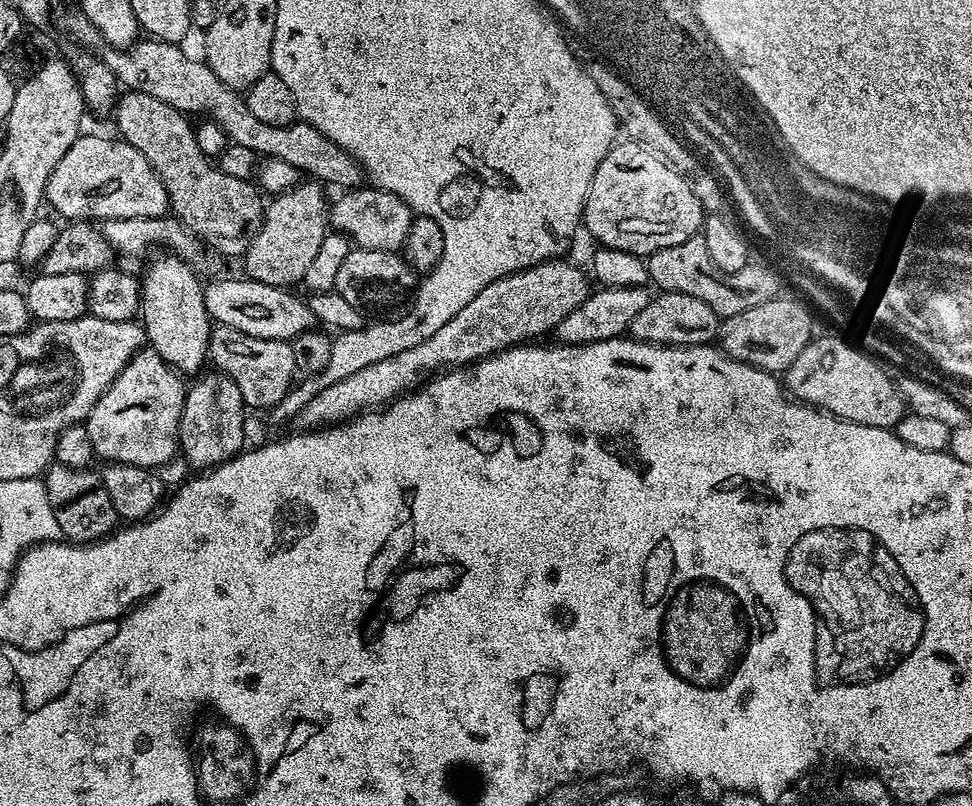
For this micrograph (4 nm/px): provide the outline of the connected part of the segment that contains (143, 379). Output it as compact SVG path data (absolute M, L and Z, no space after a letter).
M151 346L137 352L131 362L120 371L118 378L114 378L114 382L102 394L102 398L94 402L88 415L86 427L96 456L104 462L116 461L153 470L163 469L165 464L177 459L180 443L178 426L182 418L185 391L185 377L175 368L171 368Z

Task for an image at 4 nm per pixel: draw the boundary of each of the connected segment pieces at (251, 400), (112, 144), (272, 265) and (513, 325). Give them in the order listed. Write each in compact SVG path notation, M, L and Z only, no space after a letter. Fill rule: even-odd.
M221 326L213 327L210 334L208 360L213 369L225 372L227 376L234 378L249 409L271 410L275 404L282 402L282 398L286 398L298 376L289 341L254 338L238 330Z
M81 134L62 154L62 162L54 166L54 170L48 179L48 185L44 188L47 203L52 203L52 208L57 212L57 217L65 216L65 221L86 220L89 222L103 222L114 218L154 218L163 216L169 211L168 194L166 186L162 184L162 178L146 162L146 158L134 146L127 144L125 140L108 136L88 136Z
M301 182L267 201L264 221L242 257L242 272L247 279L287 289L303 281L310 261L318 255L322 246L322 238L330 231L330 200L324 197L323 190L319 183Z
M564 258L547 260L490 282L486 290L474 294L474 298L470 298L470 302L466 302L466 306L462 306L462 310L458 310L446 326L441 326L432 337L426 338L426 342L418 342L418 346L402 350L402 354L394 358L374 362L374 366L366 366L358 370L358 374L350 374L350 378L342 378L342 382L334 382L314 394L314 398L302 406L299 427L315 430L351 420L361 412L375 410L391 404L398 396L408 395L417 385L441 370L475 364L495 352L535 341L543 337L540 336L543 332L555 333L558 322L562 322L574 306L582 306L590 291L589 273L566 261Z

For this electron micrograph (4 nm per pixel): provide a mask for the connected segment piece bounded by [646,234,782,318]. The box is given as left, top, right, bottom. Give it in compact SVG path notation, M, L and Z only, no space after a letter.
M697 234L689 238L686 242L678 242L678 246L666 246L662 250L652 253L651 256L647 257L646 263L648 265L648 279L654 285L657 284L657 289L660 292L677 292L678 294L690 294L694 298L702 298L702 302L706 302L706 306L710 306L710 310L714 310L722 318L733 316L734 314L742 314L742 310L750 310L750 306L762 306L762 302L767 300L777 299L781 295L780 282L781 277L769 271L760 271L759 269L752 269L752 271L738 270L731 274L718 270L718 266L714 266L714 258L710 258L710 250L706 250L706 242L704 241L703 235Z

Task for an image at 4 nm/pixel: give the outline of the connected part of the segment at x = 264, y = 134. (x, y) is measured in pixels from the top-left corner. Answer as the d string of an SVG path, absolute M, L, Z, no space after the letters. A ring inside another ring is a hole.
M140 38L129 48L105 47L102 59L116 76L117 83L127 91L150 94L150 98L158 98L185 114L201 112L201 117L215 120L218 126L222 126L231 143L246 146L246 150L256 153L257 157L281 159L296 167L305 177L325 185L337 184L340 190L361 187L365 175L360 163L342 150L342 146L330 142L322 130L314 130L314 126L303 122L270 126L260 121L237 89L226 86L226 82L222 82L203 59L195 60L182 49L180 44Z

